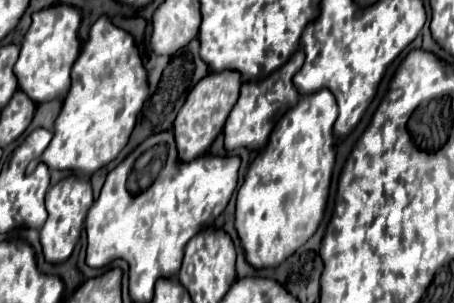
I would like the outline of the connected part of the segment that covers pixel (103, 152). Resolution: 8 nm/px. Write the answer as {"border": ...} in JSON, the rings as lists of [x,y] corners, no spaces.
{"border":[[[100,17],[92,25],[90,39],[84,45],[80,57],[76,59],[76,63],[72,67],[72,87],[70,87],[70,93],[56,119],[54,137],[48,145],[48,149],[42,153],[42,163],[46,163],[48,169],[78,171],[84,175],[92,175],[100,167],[108,165],[112,159],[118,157],[118,153],[128,143],[128,137],[136,125],[138,113],[142,111],[146,97],[148,97],[146,69],[140,61],[132,35],[126,33],[124,29],[118,29],[116,25],[112,25],[108,17]]]}

